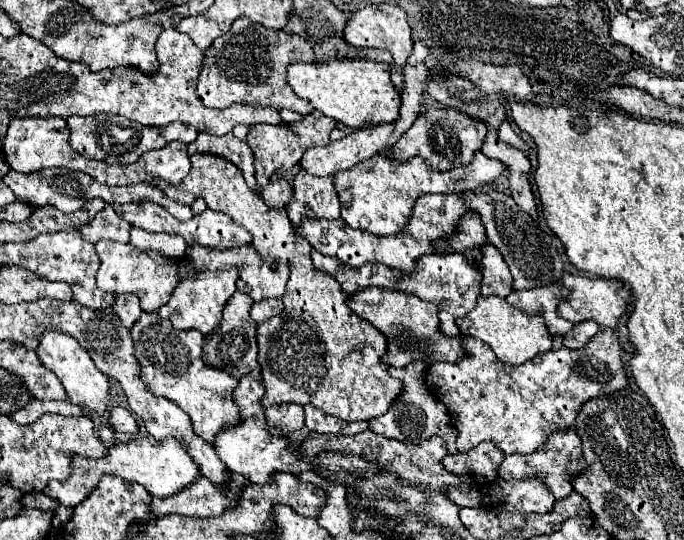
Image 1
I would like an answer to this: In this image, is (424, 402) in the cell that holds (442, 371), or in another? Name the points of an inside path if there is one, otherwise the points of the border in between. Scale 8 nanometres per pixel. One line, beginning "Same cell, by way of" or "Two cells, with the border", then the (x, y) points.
Two cells, with the border (428, 367), (425, 374), (426, 385), (430, 393), (445, 405), (448, 415), (450, 415), (450, 419), (452, 419), (452, 423), (458, 432), (457, 446)

